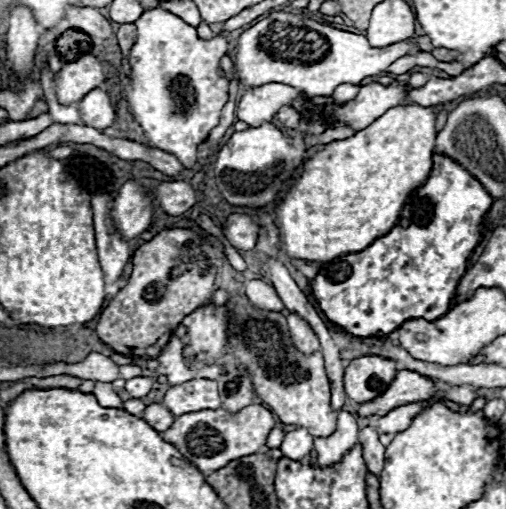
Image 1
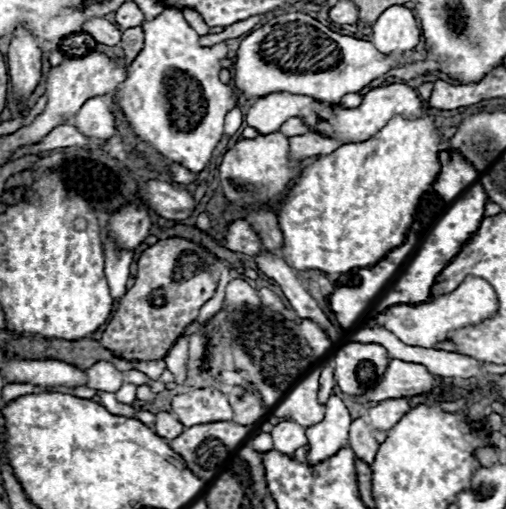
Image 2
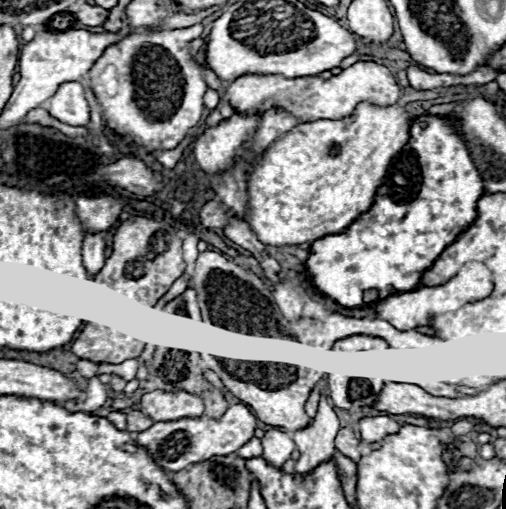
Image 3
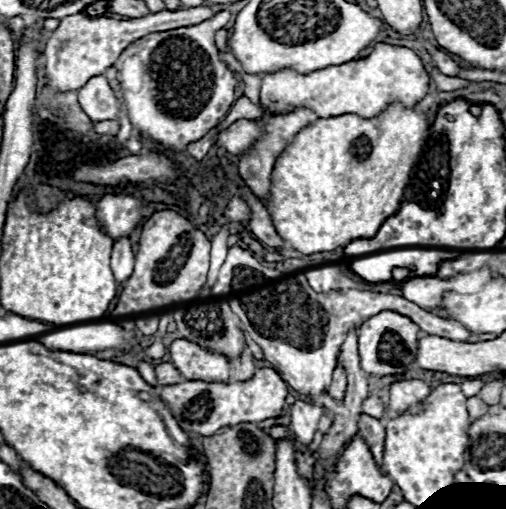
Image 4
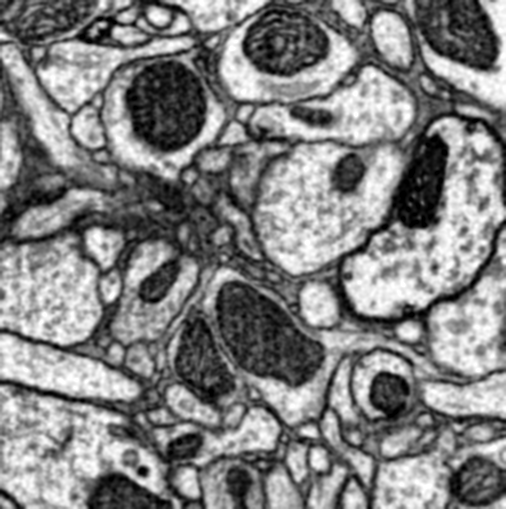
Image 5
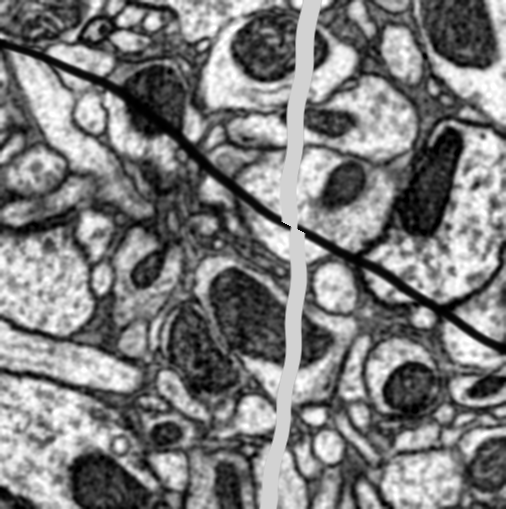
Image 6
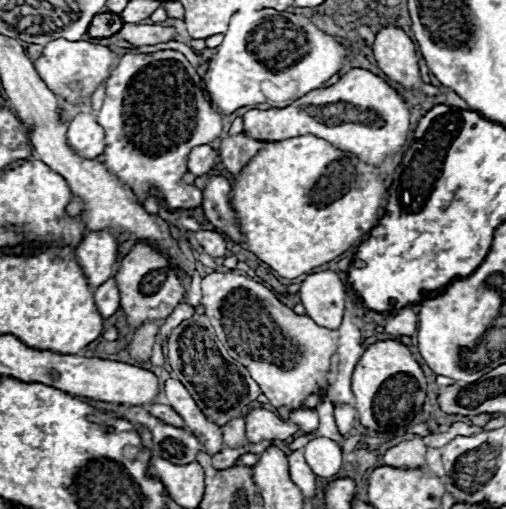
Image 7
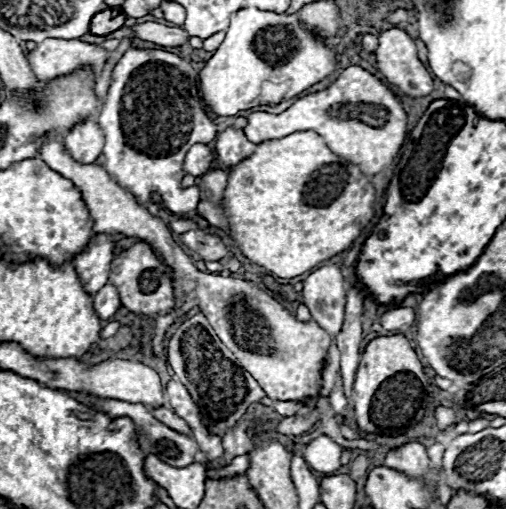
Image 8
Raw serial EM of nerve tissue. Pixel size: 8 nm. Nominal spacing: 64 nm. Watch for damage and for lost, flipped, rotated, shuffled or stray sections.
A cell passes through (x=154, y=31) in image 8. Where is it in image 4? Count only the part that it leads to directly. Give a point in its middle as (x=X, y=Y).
(x=124, y=6)

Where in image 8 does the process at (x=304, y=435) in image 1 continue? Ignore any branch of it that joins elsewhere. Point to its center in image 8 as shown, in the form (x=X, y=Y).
(x=304, y=479)

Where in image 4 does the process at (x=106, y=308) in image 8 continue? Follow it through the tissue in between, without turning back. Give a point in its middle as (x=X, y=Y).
(x=121, y=262)

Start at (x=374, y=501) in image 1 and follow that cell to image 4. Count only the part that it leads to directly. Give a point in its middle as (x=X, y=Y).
(x=373, y=431)

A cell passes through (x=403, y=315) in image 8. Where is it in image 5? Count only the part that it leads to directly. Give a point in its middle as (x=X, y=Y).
(x=410, y=331)

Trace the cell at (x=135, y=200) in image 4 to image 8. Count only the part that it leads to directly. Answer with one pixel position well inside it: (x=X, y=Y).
(x=93, y=264)

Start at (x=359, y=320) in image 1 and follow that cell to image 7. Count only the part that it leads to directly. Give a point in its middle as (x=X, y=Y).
(x=460, y=180)

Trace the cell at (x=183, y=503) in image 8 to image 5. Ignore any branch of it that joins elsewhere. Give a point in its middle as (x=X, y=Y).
(x=185, y=481)

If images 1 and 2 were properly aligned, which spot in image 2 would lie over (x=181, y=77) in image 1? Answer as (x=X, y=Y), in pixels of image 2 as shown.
(x=185, y=81)

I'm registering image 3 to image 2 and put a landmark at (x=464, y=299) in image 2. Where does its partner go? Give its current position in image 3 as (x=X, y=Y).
(x=461, y=282)

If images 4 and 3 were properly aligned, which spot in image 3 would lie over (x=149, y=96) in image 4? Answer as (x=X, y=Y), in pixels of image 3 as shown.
(x=120, y=105)

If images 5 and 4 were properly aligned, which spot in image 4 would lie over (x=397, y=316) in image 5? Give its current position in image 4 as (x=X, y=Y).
(x=404, y=273)

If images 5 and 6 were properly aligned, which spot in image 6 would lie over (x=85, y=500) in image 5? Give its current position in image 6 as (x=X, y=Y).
(x=75, y=489)

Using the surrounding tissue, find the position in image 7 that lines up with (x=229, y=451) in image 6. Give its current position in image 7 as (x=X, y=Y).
(x=239, y=463)

